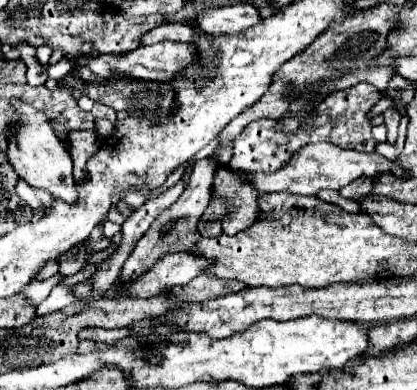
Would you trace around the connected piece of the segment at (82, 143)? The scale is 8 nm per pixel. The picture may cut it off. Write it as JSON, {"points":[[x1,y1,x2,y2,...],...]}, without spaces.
{"points":[[84,130,84,132,70,132,68,138,68,152,72,156,72,162,74,162,74,168,84,168,86,166,86,160,88,156,92,156,100,142,96,140,94,132,92,130]]}

